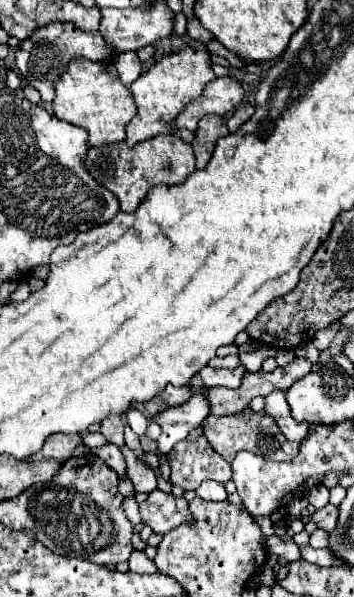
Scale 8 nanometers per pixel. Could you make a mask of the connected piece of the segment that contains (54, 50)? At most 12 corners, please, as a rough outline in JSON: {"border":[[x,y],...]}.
{"border":[[50,23],[24,39],[16,67],[42,101],[74,57],[108,61],[100,33]]}

